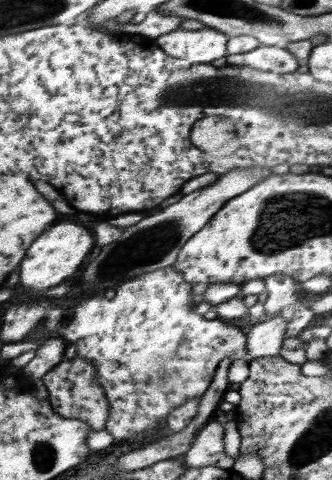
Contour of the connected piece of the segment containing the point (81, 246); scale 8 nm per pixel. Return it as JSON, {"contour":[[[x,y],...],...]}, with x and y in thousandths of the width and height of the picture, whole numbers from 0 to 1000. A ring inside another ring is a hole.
{"contour":[[[175,463],[169,471],[120,488],[84,517],[72,542],[60,546],[60,592],[102,604],[166,598],[238,560],[235,554],[247,552],[277,513],[283,513],[283,496],[253,471],[223,463]]]}

